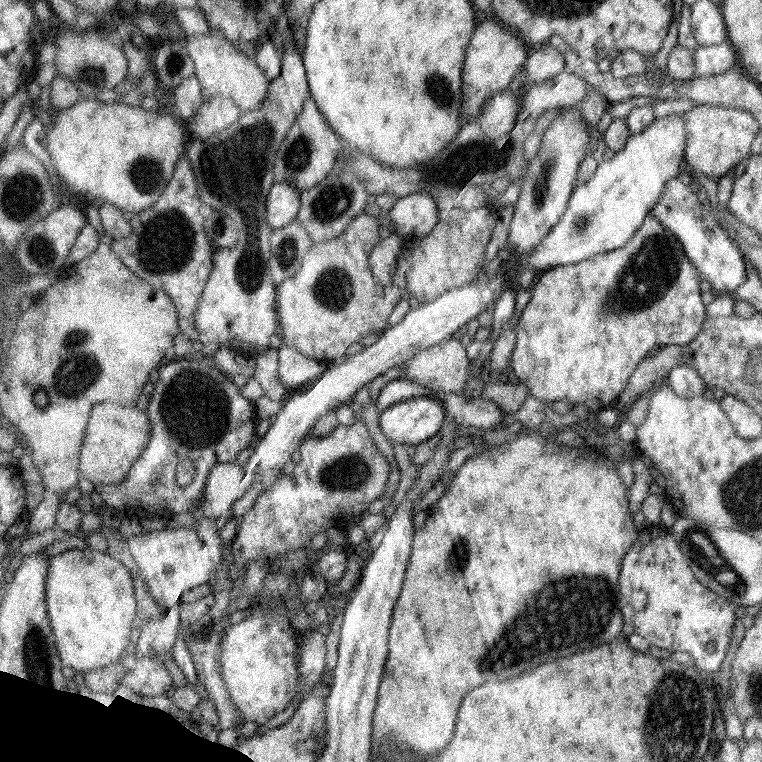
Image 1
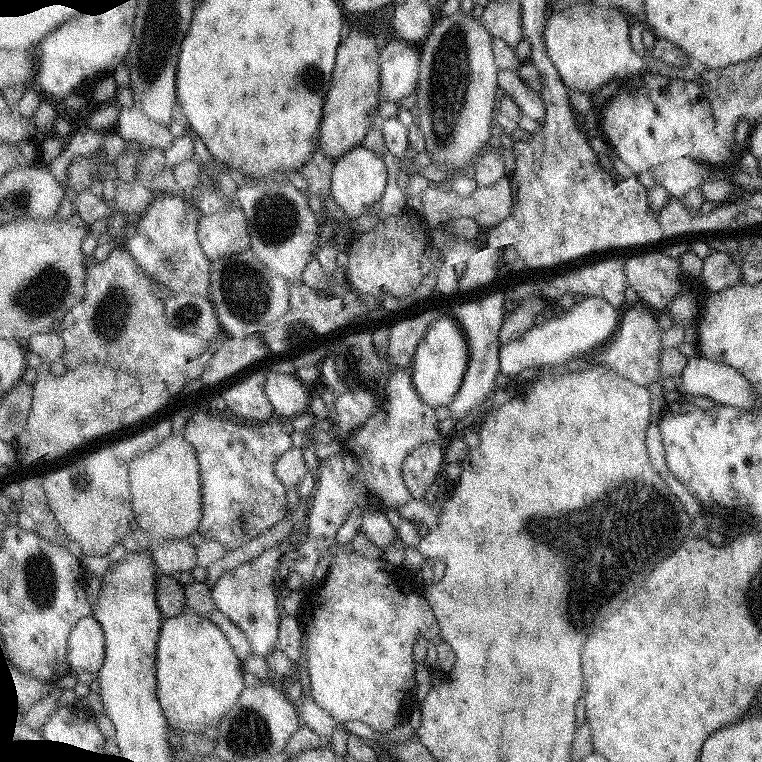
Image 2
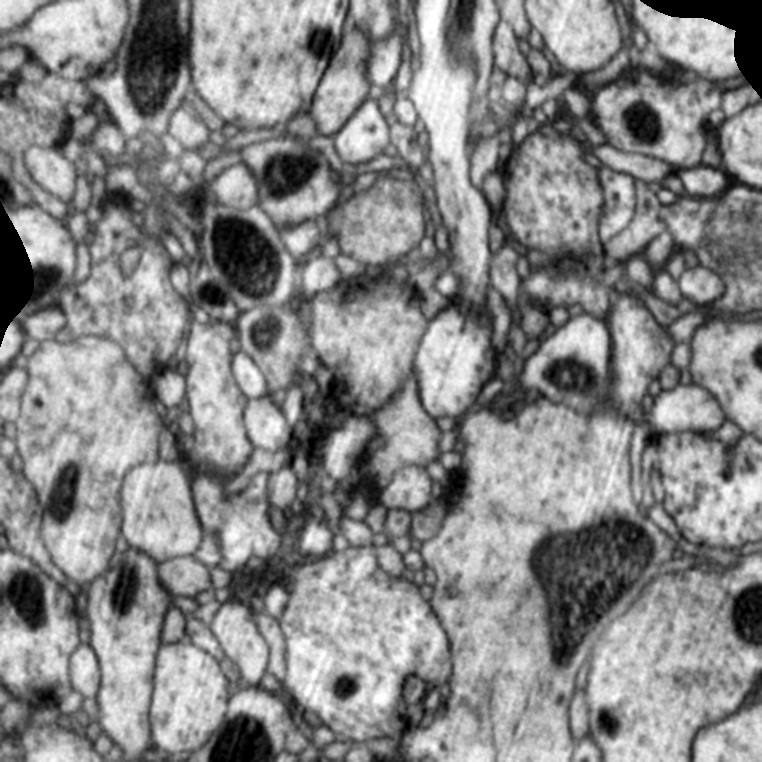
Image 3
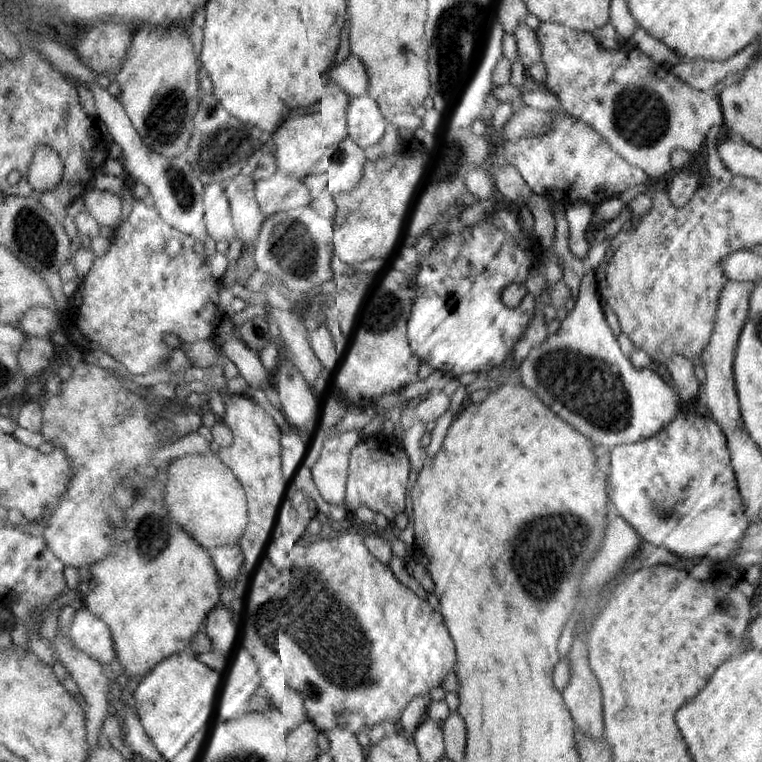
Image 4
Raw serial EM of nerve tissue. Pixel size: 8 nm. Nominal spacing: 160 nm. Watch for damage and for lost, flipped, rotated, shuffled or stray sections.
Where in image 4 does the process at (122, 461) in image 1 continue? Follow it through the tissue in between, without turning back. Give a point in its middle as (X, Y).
(207, 497)

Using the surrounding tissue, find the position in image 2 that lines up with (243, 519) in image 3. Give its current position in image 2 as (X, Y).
(255, 492)

